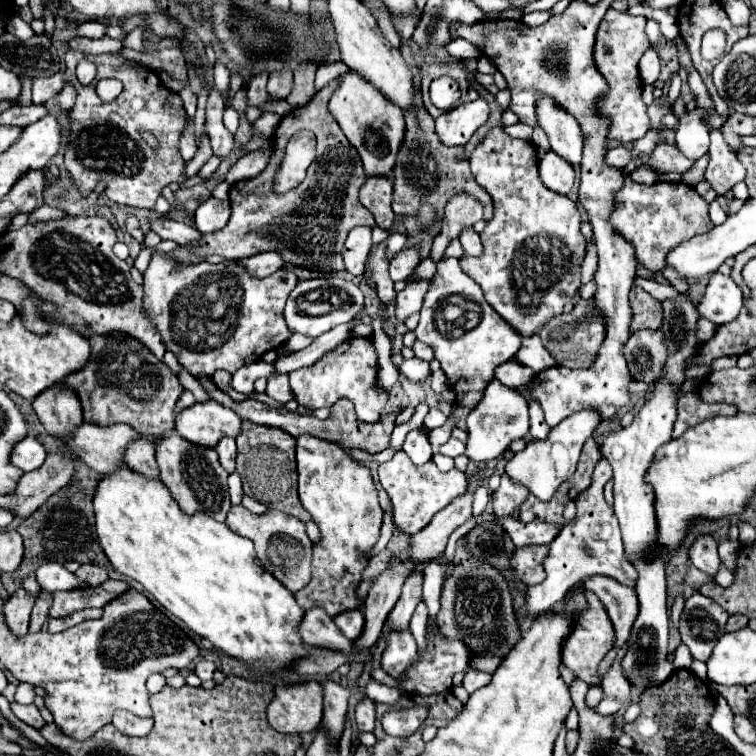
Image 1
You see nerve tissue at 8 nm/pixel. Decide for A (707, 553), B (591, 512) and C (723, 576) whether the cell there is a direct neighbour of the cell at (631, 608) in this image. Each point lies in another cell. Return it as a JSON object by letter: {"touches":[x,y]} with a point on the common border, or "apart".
{"A":"apart","B":{"touches":[606,575]},"C":"apart"}

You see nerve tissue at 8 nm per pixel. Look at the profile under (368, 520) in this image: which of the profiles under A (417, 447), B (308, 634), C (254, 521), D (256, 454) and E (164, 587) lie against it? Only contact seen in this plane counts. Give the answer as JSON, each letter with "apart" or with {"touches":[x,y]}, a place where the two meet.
{"A":"apart","B":{"touches":[320,608]},"C":{"touches":[310,570]},"D":{"touches":[296,481]},"E":{"touches":[297,602]}}

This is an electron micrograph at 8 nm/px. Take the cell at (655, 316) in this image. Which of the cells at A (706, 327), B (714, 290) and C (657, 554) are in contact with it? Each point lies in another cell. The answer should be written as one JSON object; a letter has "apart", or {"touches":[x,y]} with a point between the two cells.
{"A":"apart","B":"apart","C":{"touches":[662,314]}}

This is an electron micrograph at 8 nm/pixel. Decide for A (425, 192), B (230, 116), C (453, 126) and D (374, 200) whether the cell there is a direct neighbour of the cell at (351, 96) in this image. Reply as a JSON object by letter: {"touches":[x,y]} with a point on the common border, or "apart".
{"A":{"touches":[400,143]},"B":"apart","C":"apart","D":{"touches":[378,176]}}

